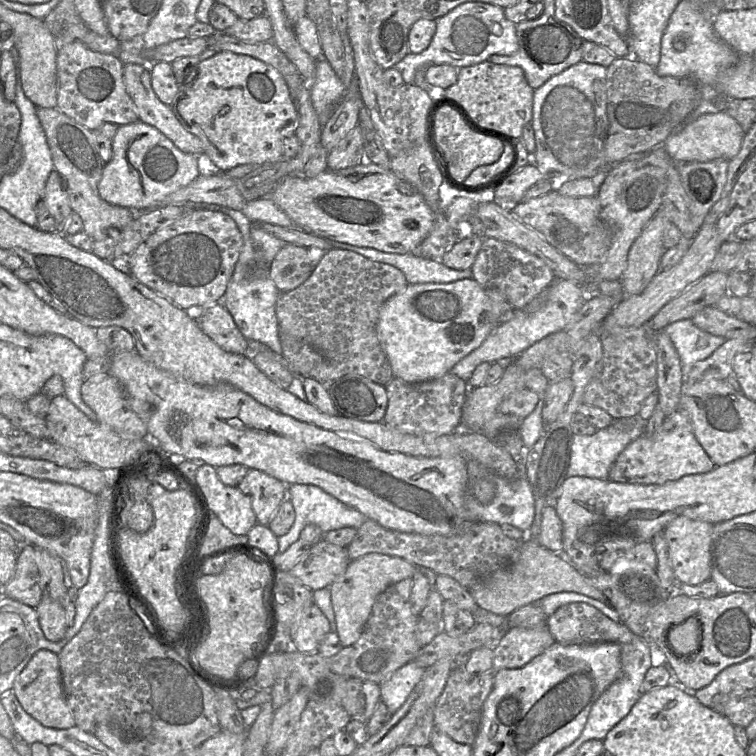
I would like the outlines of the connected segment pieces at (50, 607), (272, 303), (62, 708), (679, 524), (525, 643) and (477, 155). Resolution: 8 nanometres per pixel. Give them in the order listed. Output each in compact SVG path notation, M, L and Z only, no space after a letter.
M43 595L35 609L44 636L52 642L60 641L68 629L63 604Z
M230 208L219 210L228 214L235 221L243 238L243 246L240 256L221 303L232 316L241 334L248 341L259 342L267 346L273 352L282 354L282 347L279 338L279 325L276 315L277 299L281 295L281 292L270 277L256 279L248 277L248 263L255 255L255 243L250 235L251 221L241 211Z
M38 650L16 677L12 692L23 709L42 725L56 729L75 726L75 721L65 699L58 655L46 650Z
M679 516L665 528L664 537L674 576L679 584L699 585L711 578L711 540L714 525Z
M547 626L507 628L494 650L492 671L522 668L554 643Z
M444 106L438 111L435 132L437 143L448 163L451 176L463 183L466 183L466 179L477 167L497 162L505 148L505 145L498 139L470 130L459 114L448 106Z

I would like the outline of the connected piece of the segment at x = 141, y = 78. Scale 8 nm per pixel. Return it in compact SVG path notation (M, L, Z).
M125 64L123 66L123 82L127 94L136 107L138 120L158 129L182 152L194 155L204 153L200 139L188 132L175 117L171 107L162 103L156 96L151 86L149 67L139 64Z

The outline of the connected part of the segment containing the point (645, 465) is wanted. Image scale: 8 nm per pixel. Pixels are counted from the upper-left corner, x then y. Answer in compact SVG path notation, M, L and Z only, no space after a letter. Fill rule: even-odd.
M677 409L666 417L655 434L640 436L617 456L610 468L608 479L637 485L664 484L687 475L708 473L715 467L714 462L696 439L687 413Z

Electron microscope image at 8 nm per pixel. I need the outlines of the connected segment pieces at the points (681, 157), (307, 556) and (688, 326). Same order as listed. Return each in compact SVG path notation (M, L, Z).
M726 112L705 114L680 132L670 135L663 146L675 163L708 162L716 159L729 161L739 153L745 133L744 128Z
M321 539L312 545L289 571L312 591L330 587L351 562L347 548Z
M691 320L673 322L663 331L671 339L684 370L707 359L726 341L723 337L701 330Z

